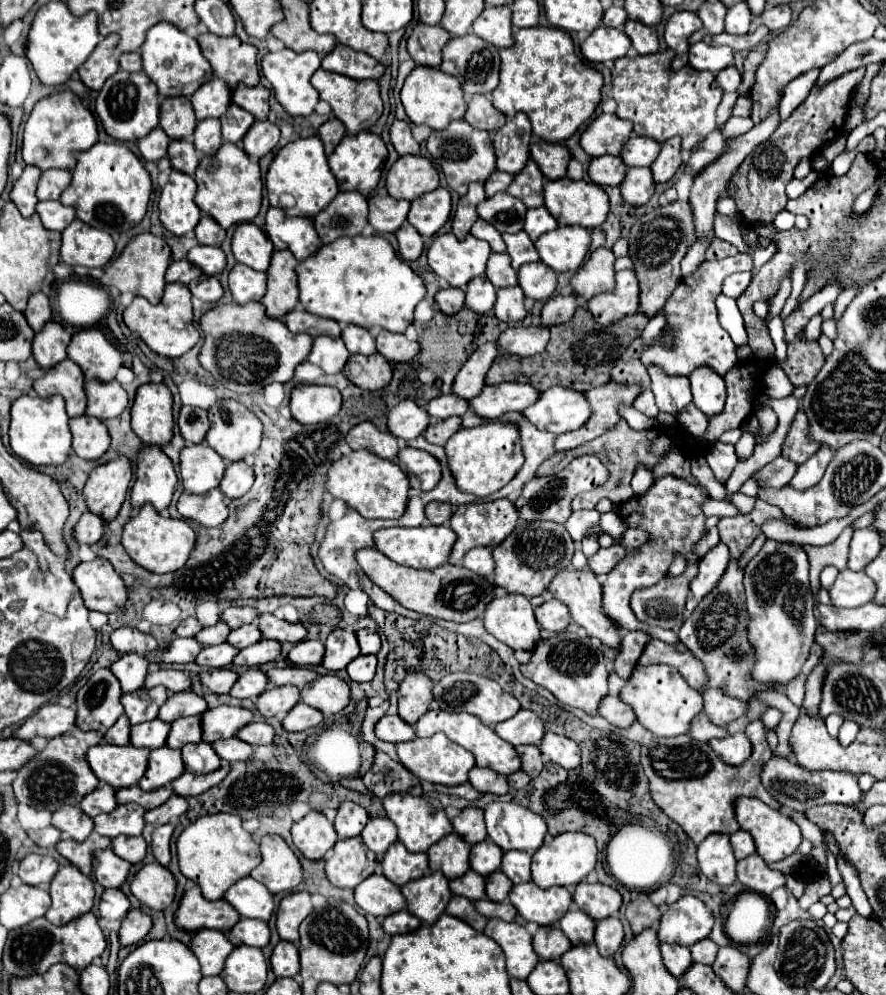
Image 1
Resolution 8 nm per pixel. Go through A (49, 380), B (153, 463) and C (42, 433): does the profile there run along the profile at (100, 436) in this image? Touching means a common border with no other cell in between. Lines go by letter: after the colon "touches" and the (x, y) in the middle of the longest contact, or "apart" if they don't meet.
A: touches (77, 416)
B: apart
C: touches (71, 435)

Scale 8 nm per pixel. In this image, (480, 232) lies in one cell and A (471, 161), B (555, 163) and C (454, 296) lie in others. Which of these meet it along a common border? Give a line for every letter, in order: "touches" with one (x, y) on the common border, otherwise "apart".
A: apart
B: apart
C: apart

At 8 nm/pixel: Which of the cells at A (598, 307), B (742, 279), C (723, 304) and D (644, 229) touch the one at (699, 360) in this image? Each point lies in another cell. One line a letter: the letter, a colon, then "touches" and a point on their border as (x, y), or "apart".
A: apart
B: touches (732, 274)
C: touches (721, 324)
D: touches (671, 294)

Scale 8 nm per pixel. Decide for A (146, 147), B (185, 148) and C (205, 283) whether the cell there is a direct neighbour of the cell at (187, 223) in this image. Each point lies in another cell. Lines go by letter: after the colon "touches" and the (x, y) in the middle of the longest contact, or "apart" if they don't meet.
A: apart
B: touches (183, 172)
C: apart

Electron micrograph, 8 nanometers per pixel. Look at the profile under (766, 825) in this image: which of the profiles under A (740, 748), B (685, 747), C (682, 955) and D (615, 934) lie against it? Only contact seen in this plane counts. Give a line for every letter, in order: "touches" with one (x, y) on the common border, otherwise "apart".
A: apart
B: touches (751, 797)
C: apart
D: apart

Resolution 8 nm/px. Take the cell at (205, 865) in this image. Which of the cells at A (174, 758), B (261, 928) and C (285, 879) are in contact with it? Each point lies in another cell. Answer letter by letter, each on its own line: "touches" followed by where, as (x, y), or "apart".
A: apart
B: apart
C: touches (259, 862)

